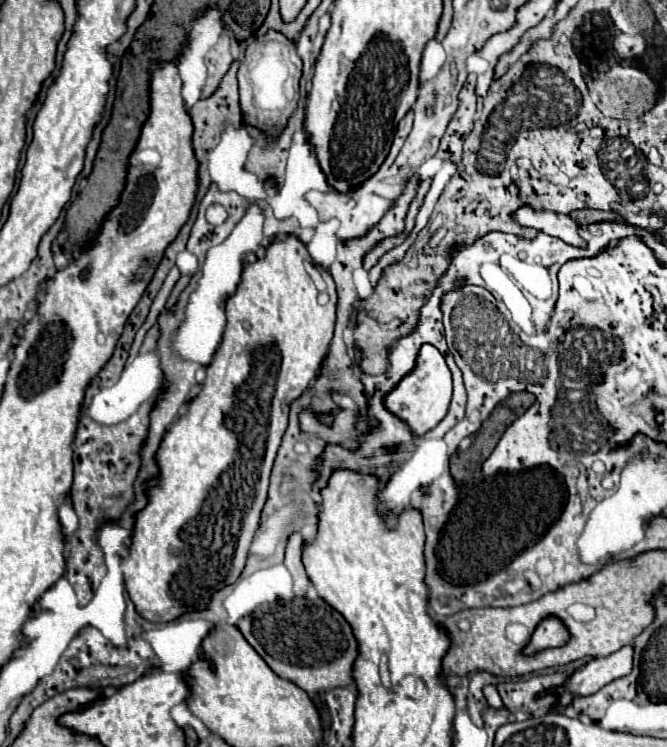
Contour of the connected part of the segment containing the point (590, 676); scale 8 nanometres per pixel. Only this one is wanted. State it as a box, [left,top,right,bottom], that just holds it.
[558,644,634,698]

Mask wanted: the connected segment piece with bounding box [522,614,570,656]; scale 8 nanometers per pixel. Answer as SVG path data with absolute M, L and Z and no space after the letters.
M546 616L538 622L538 626L534 628L530 642L524 646L522 654L524 656L534 656L542 650L548 648L560 648L570 640L570 632L568 626L558 618L558 616Z

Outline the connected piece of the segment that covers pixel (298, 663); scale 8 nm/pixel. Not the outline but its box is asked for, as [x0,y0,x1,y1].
[236,596,360,697]

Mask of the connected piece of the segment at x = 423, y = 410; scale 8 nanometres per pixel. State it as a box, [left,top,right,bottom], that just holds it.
[384,344,452,436]

